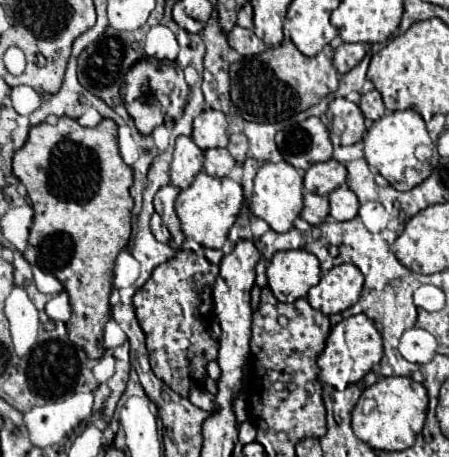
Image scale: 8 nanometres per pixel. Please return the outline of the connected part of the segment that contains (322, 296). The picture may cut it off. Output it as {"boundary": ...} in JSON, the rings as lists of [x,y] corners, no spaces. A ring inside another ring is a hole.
{"boundary":[[[338,265],[322,275],[320,283],[308,291],[308,303],[324,313],[334,315],[352,307],[362,293],[364,277],[354,265]]]}

